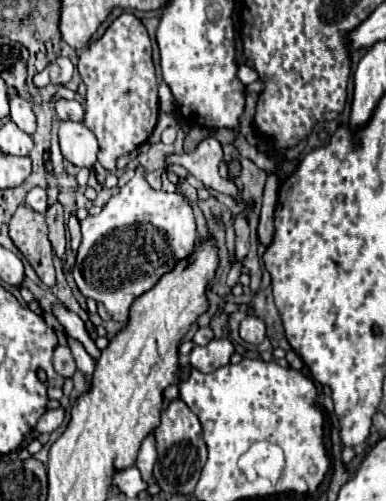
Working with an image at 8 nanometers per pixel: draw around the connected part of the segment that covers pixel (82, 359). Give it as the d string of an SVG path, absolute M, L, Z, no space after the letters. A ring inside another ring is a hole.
M67 336L67 344L73 352L73 358L75 358L75 364L77 364L77 370L83 372L85 376L85 382L87 382L87 390L91 388L91 376L93 376L93 370L95 370L95 360L85 352L85 348L81 346L81 342L77 342L75 338Z

